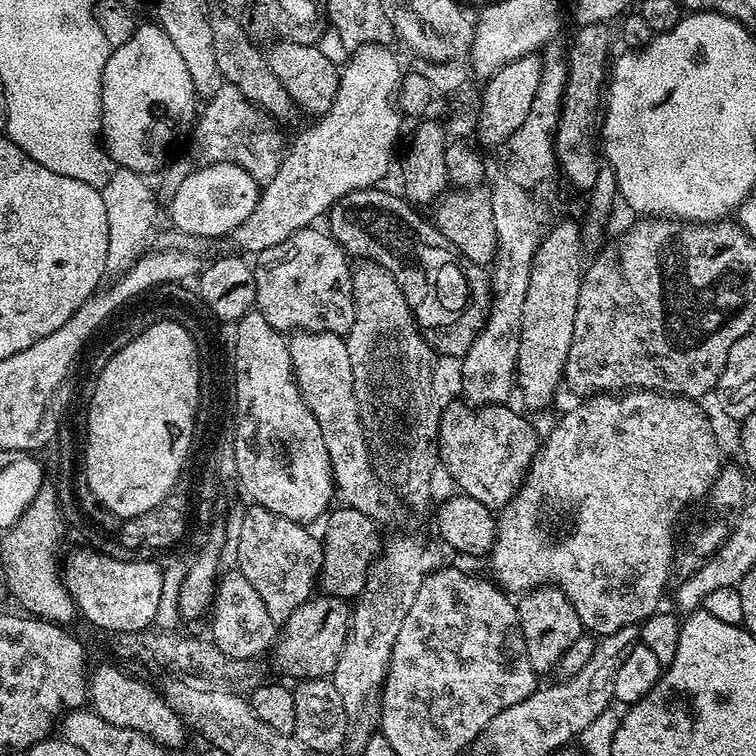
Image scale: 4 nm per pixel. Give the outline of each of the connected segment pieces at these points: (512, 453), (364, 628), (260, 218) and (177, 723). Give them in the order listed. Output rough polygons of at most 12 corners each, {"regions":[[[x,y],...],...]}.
{"regions":[[[508,404],[440,413],[439,463],[465,496],[516,497],[542,436]],[[412,536],[387,541],[355,597],[330,677],[349,714],[383,689],[425,575]],[[366,44],[230,240],[259,254],[375,188],[402,67]],[[104,664],[90,676],[94,711],[169,750],[186,725],[163,695]]]}

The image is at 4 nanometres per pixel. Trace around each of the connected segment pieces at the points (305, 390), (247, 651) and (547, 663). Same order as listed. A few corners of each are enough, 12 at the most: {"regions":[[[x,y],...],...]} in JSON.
{"regions":[[[297,331],[296,385],[347,507],[394,519],[364,437],[347,339]],[[238,570],[219,577],[210,639],[232,659],[273,647],[278,625]],[[555,586],[519,597],[520,629],[538,674],[555,673],[585,635]]]}

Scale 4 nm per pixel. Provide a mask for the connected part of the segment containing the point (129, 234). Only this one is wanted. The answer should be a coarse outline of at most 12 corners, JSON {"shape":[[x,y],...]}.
{"shape":[[113,171],[100,191],[109,273],[145,251],[158,214],[141,173]]}

